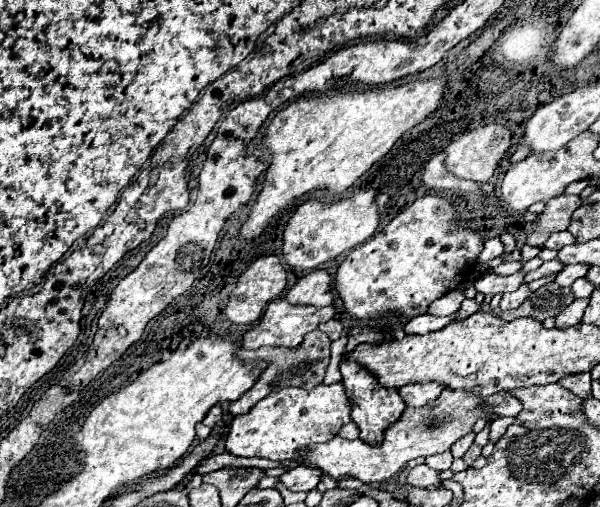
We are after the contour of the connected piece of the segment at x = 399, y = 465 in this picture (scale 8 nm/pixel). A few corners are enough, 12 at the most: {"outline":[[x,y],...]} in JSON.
{"outline":[[476,392],[408,408],[382,444],[334,436],[294,460],[336,482],[392,480],[490,414]]}

